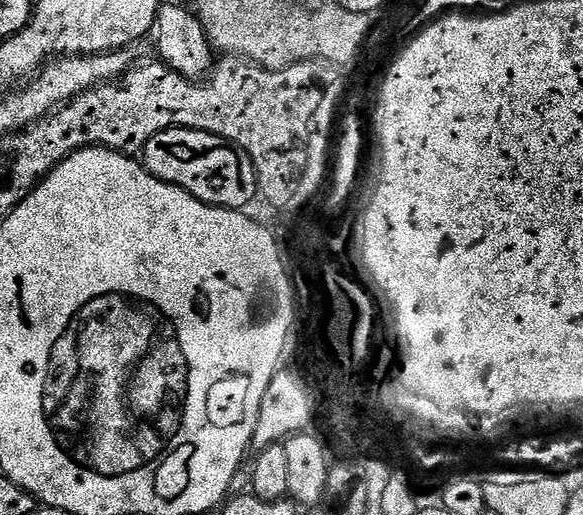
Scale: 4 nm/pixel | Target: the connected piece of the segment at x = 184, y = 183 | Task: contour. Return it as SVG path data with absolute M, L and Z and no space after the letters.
M170 127L157 133L143 146L141 162L147 172L174 187L185 189L210 207L227 207L231 211L247 209L257 199L253 161L247 152L222 139L188 127Z

